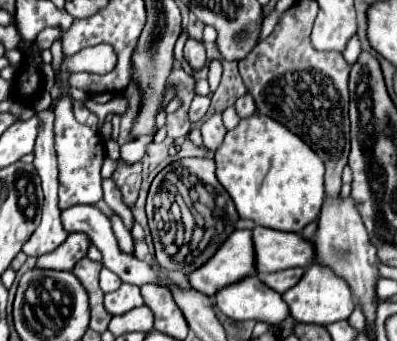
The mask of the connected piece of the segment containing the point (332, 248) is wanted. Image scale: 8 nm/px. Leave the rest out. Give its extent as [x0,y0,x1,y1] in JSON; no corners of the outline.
[314,198,378,322]

